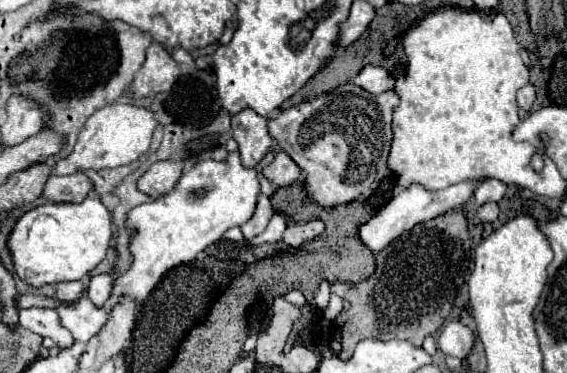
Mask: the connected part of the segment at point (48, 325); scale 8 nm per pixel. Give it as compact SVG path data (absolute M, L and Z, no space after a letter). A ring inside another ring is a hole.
M51 308L19 310L19 324L43 338L51 338L59 348L67 348L71 346L71 342L75 342L71 334L63 330L57 310L51 310Z

